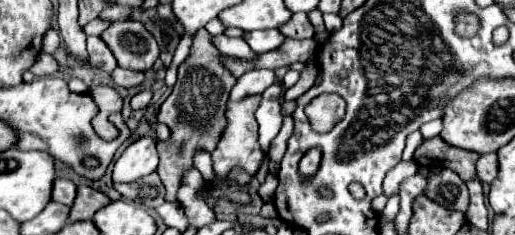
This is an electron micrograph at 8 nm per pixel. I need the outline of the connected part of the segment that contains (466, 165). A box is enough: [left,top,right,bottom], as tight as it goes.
[415,135,479,181]

